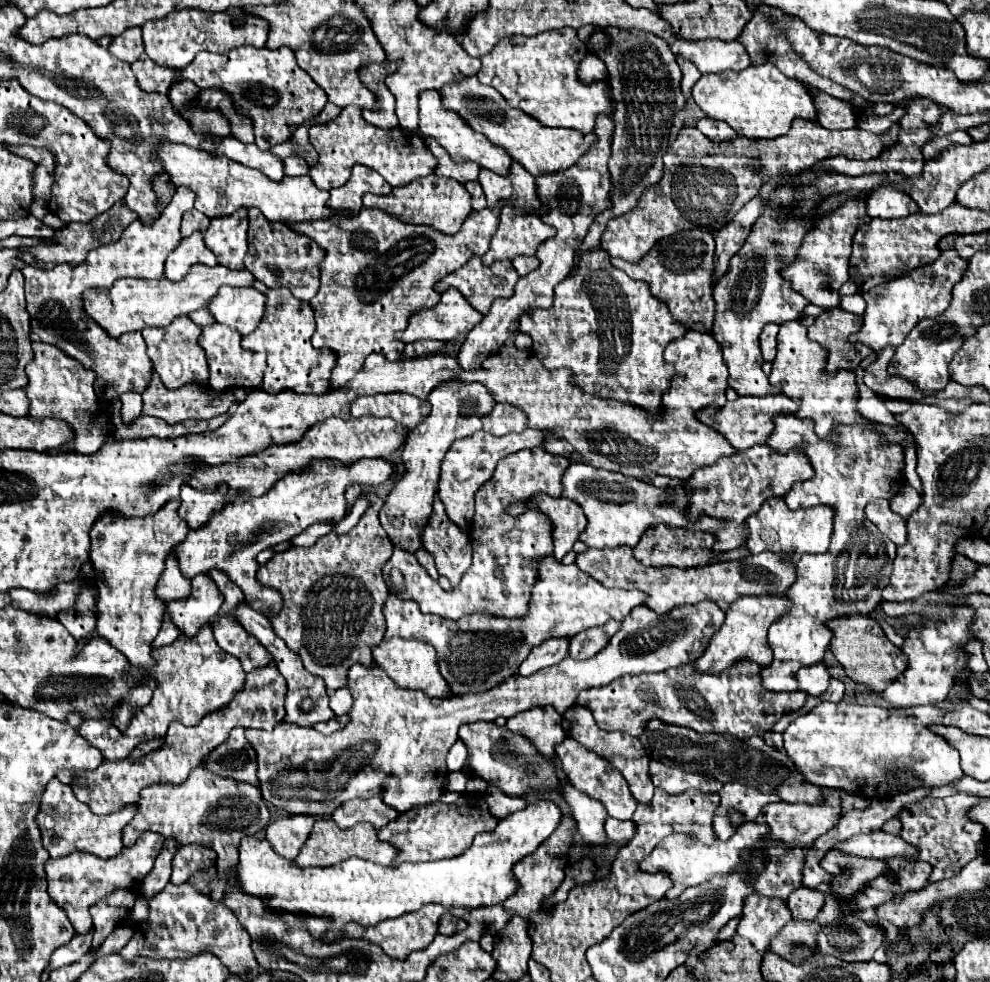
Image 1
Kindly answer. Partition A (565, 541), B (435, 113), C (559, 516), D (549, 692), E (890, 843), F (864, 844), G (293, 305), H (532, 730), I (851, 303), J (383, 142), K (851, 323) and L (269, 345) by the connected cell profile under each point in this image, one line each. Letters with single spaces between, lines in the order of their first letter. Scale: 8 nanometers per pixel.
A C
B
D
E F
G L
H
I
J
K

